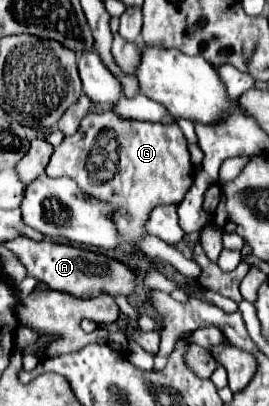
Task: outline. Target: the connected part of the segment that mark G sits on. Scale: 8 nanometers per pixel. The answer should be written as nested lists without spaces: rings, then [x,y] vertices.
[[[112,111],[88,113],[78,131],[54,149],[46,175],[66,175],[86,193],[114,205],[118,209],[114,221],[120,239],[132,245],[134,251],[140,251],[138,239],[146,235],[144,221],[148,221],[148,211],[156,205],[180,205],[184,193],[188,193],[194,183],[194,167],[186,147],[186,137],[178,125],[126,121]]]

